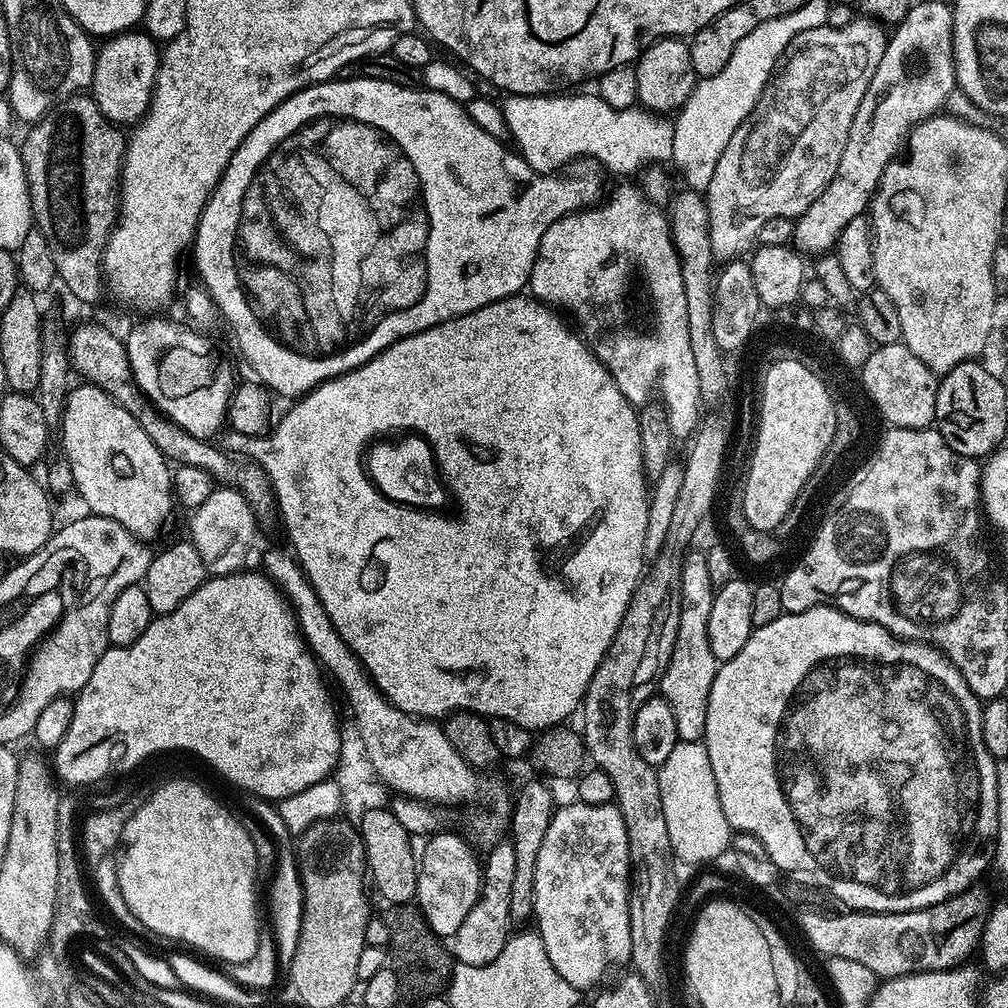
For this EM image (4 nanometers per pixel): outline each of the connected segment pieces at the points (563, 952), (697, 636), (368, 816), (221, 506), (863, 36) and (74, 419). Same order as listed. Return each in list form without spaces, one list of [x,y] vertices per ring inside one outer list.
[[[571,802],[565,808],[557,807],[552,814],[552,821],[546,830],[546,838],[542,838],[542,850],[538,850],[538,866],[534,866],[534,928],[539,932],[542,942],[546,946],[546,954],[550,954],[550,962],[554,962],[554,970],[570,982],[577,990],[592,988],[600,984],[608,976],[611,968],[620,968],[631,961],[630,954],[630,906],[628,894],[630,891],[630,865],[628,863],[628,839],[626,838],[626,822],[622,822],[622,814],[615,803],[594,806]]]
[[[689,555],[680,565],[680,613],[678,614],[678,638],[674,638],[674,650],[670,662],[658,685],[659,695],[674,710],[674,726],[678,726],[678,741],[703,741],[706,730],[706,706],[710,702],[710,686],[714,686],[718,662],[714,650],[710,650],[708,627],[710,606],[714,606],[716,590],[712,588],[710,574],[706,570],[706,558]]]
[[[391,807],[368,810],[362,815],[358,831],[364,843],[364,863],[374,892],[376,887],[377,894],[388,900],[389,905],[413,903],[418,890],[418,852],[415,847],[412,849],[413,837],[398,822]]]
[[[231,486],[213,487],[210,498],[206,498],[206,502],[202,502],[202,506],[191,509],[190,516],[192,521],[188,524],[188,532],[190,542],[194,546],[194,550],[198,550],[198,554],[202,557],[204,563],[204,571],[209,577],[229,576],[231,572],[239,572],[245,567],[244,559],[248,556],[248,551],[252,548],[252,543],[256,540],[256,532],[258,533],[258,521],[252,513],[252,506],[246,502],[243,492],[238,488]]]
[[[853,18],[850,23],[841,28],[825,26],[798,34],[798,38],[794,38],[786,46],[786,50],[780,58],[780,63],[776,65],[776,70],[768,79],[768,84],[762,90],[756,105],[750,110],[742,124],[734,130],[734,136],[730,138],[730,142],[726,142],[726,150],[722,150],[722,158],[718,158],[718,162],[714,166],[714,178],[710,178],[710,186],[706,193],[710,246],[712,247],[713,257],[717,261],[727,262],[743,257],[757,243],[762,230],[762,222],[770,222],[770,218],[786,218],[787,216],[799,218],[808,209],[810,202],[814,202],[816,195],[834,178],[834,174],[838,170],[838,162],[842,162],[842,150],[846,150],[846,138],[850,134],[850,122],[854,122],[854,114],[858,114],[858,106],[862,103],[862,97],[866,94],[866,86],[870,86],[870,78],[874,78],[874,70],[878,70],[878,62],[882,62],[882,54],[888,45],[888,36],[886,32],[883,32],[882,29],[884,28],[875,19],[861,19]]]
[[[84,382],[81,388],[73,387],[68,393],[68,400],[64,403],[62,417],[62,433],[64,432],[64,445],[62,451],[68,459],[68,465],[72,471],[71,483],[76,484],[82,499],[88,503],[89,513],[114,518],[132,536],[141,541],[151,541],[151,536],[156,536],[164,528],[168,515],[174,509],[174,497],[172,494],[172,473],[169,461],[150,442],[146,430],[142,430],[140,423],[136,421],[110,394],[106,394],[103,388],[95,388],[94,385]]]

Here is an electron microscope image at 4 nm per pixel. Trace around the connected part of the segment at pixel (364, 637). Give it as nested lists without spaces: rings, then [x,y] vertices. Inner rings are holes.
[[[517,294],[508,296],[505,300],[494,302],[490,306],[482,306],[465,316],[456,316],[453,320],[442,322],[438,326],[430,326],[413,336],[402,338],[394,342],[386,350],[382,350],[374,358],[370,358],[361,368],[350,370],[341,376],[335,376],[332,380],[327,380],[325,384],[320,384],[312,389],[306,396],[301,396],[295,401],[296,404],[284,417],[275,421],[274,427],[267,436],[263,437],[264,460],[262,467],[264,473],[268,475],[268,480],[272,484],[272,491],[276,497],[276,506],[279,519],[282,521],[282,528],[288,531],[288,540],[292,543],[291,551],[294,553],[295,560],[300,564],[300,568],[308,576],[312,588],[318,594],[330,622],[334,622],[334,630],[342,634],[342,640],[350,650],[362,662],[362,666],[367,670],[372,681],[376,683],[376,688],[388,699],[391,704],[398,706],[411,716],[421,718],[443,718],[450,712],[477,712],[480,716],[491,718],[510,718],[510,722],[518,722],[518,726],[531,728],[533,730],[543,730],[552,728],[556,725],[563,725],[568,719],[567,716],[572,711],[579,709],[584,703],[584,695],[590,686],[590,678],[594,678],[594,670],[602,662],[622,618],[626,614],[626,606],[630,606],[630,598],[636,589],[636,583],[639,582],[642,573],[646,568],[646,557],[644,555],[644,543],[646,542],[646,514],[648,513],[648,497],[650,495],[649,485],[644,485],[646,473],[644,471],[644,455],[640,449],[640,435],[638,434],[638,412],[637,409],[624,397],[622,390],[614,382],[614,378],[606,370],[606,366],[591,348],[584,343],[583,339],[575,331],[572,332],[555,316],[549,305],[542,300],[537,300],[528,294]],[[391,424],[412,424],[420,428],[420,432],[428,432],[428,440],[436,444],[436,452],[440,456],[440,464],[448,476],[452,488],[456,488],[456,496],[460,496],[460,505],[464,507],[464,513],[460,520],[440,520],[437,516],[420,516],[420,512],[408,512],[404,508],[395,508],[393,504],[388,504],[385,500],[380,500],[368,484],[364,484],[364,476],[360,476],[360,444],[372,436],[372,432],[380,432],[380,428],[389,428]]]

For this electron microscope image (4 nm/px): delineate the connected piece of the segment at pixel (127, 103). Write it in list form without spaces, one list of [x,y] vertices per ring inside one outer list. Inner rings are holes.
[[[129,30],[109,36],[99,45],[94,62],[94,78],[90,85],[92,101],[102,110],[107,120],[117,126],[135,125],[152,101],[154,82],[160,65],[161,49],[143,30]]]

